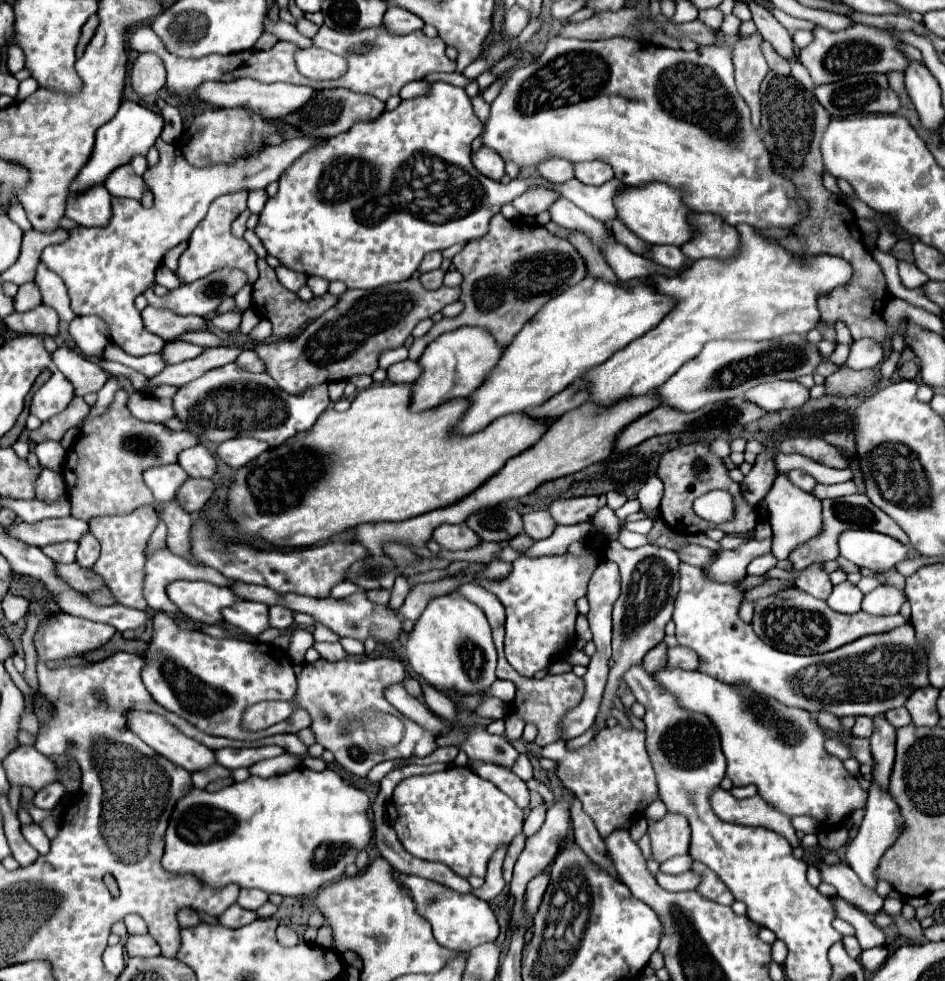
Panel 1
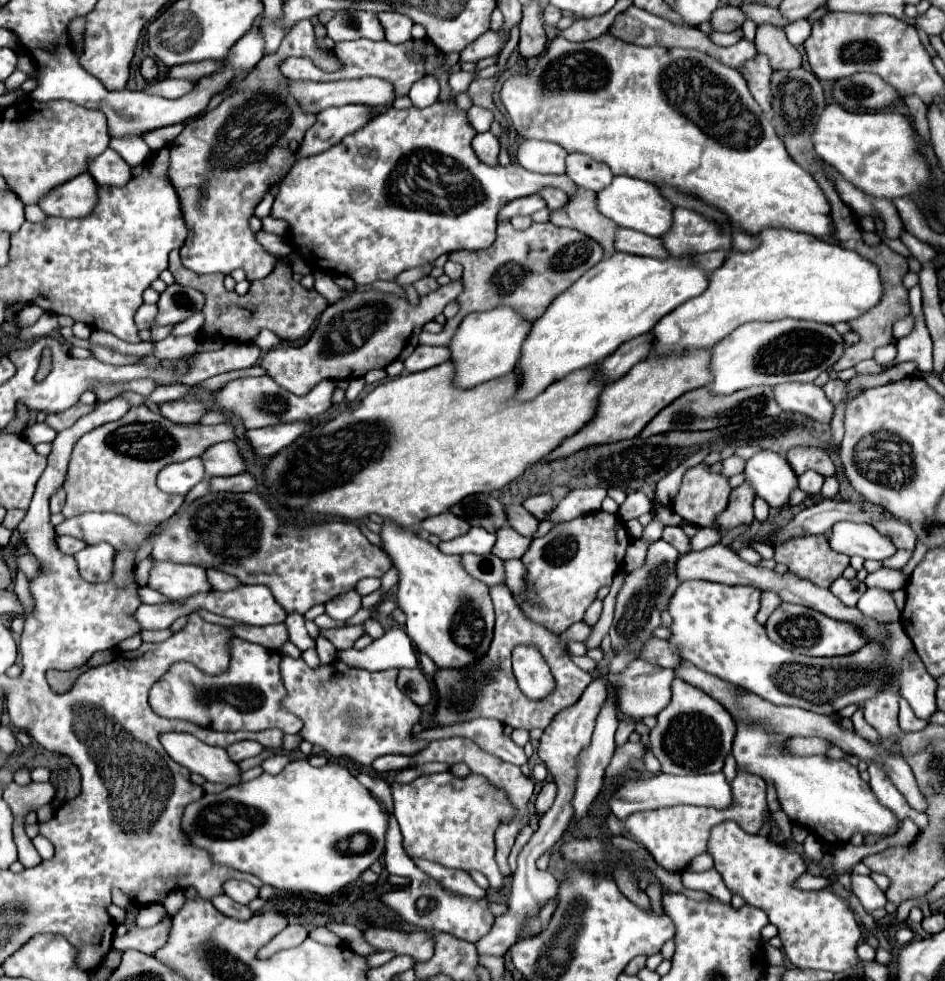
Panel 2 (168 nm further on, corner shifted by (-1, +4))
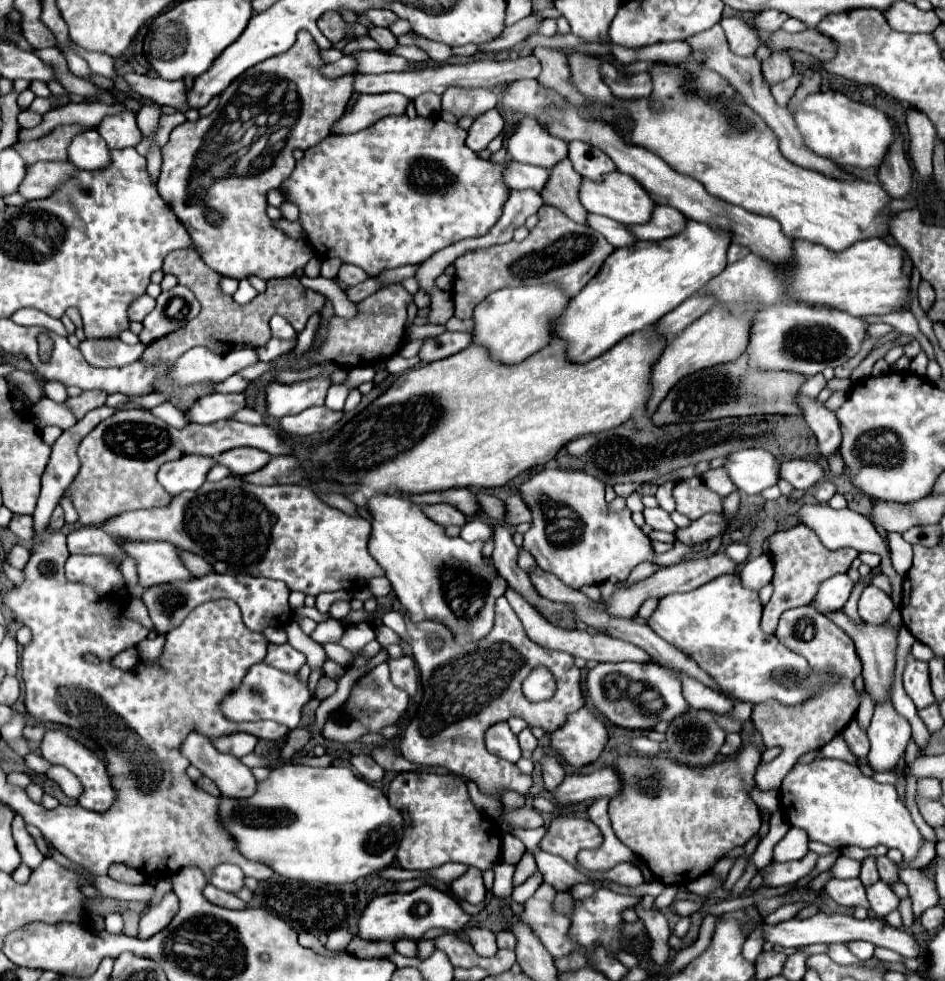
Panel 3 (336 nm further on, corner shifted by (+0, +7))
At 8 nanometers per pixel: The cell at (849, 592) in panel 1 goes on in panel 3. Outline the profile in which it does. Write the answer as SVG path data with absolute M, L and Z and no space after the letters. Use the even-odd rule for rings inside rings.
M835 575L835 577L823 581L823 585L819 585L813 605L821 613L835 613L835 611L843 609L851 591L853 591L853 581L847 575Z

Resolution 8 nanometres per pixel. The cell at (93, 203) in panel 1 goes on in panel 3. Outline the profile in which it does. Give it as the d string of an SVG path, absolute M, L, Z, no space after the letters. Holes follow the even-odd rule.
M37 161L27 167L27 175L23 185L19 185L19 193L25 199L45 199L59 189L65 177L69 177L71 169L75 169L69 161Z

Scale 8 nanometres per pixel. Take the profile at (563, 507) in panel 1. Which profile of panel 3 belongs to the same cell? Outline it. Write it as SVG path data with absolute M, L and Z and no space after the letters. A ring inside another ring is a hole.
M511 495L505 499L505 523L515 527L519 523L529 523L531 521L531 511L523 503L519 495Z

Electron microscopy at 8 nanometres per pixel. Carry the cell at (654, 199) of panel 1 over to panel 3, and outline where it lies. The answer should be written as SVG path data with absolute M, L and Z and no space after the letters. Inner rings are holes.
M619 171L607 173L607 177L603 177L603 181L599 181L599 183L583 179L581 189L579 189L579 199L581 199L581 205L589 213L605 215L605 217L611 217L611 219L625 223L625 225L647 223L651 219L651 213L655 207L655 203L647 195L647 191L643 191L643 187L633 177L627 177L625 173L619 173Z

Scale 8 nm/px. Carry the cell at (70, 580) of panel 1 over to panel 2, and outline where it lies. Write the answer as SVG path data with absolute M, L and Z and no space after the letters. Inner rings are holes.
M24 554L24 556L18 556L18 568L28 576L28 580L32 580L40 574L42 564L40 564L40 560L36 560L36 556Z

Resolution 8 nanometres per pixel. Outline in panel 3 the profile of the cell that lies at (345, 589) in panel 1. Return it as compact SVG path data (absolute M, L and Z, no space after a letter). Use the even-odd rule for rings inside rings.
M377 577L377 579L371 579L369 581L369 589L375 597L387 597L393 589L391 589L391 583L385 579L385 577Z

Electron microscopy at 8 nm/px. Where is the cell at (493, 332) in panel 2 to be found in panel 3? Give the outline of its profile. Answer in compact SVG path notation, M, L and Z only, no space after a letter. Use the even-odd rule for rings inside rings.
M523 285L515 289L499 289L475 307L473 343L487 347L491 357L505 365L521 363L553 341L553 323L561 317L567 303L569 297L563 293L563 289L559 289L559 285Z

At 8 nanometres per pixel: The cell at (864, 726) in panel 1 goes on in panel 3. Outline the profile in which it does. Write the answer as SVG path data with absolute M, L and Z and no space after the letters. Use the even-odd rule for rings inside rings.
M853 719L853 721L847 725L847 729L843 731L843 739L847 741L847 745L849 745L849 749L851 749L851 753L853 753L855 757L867 757L867 753L869 753L867 733L859 729L859 725L857 725L855 719Z

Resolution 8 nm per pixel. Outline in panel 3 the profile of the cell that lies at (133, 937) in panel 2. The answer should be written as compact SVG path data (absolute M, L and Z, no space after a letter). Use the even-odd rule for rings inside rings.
M173 891L165 893L163 899L161 899L157 905L149 907L149 911L141 915L139 939L149 939L149 937L153 937L155 933L159 933L161 929L165 929L165 927L171 923L171 919L175 917L177 909L179 909L179 899L177 899L177 895L175 895Z

